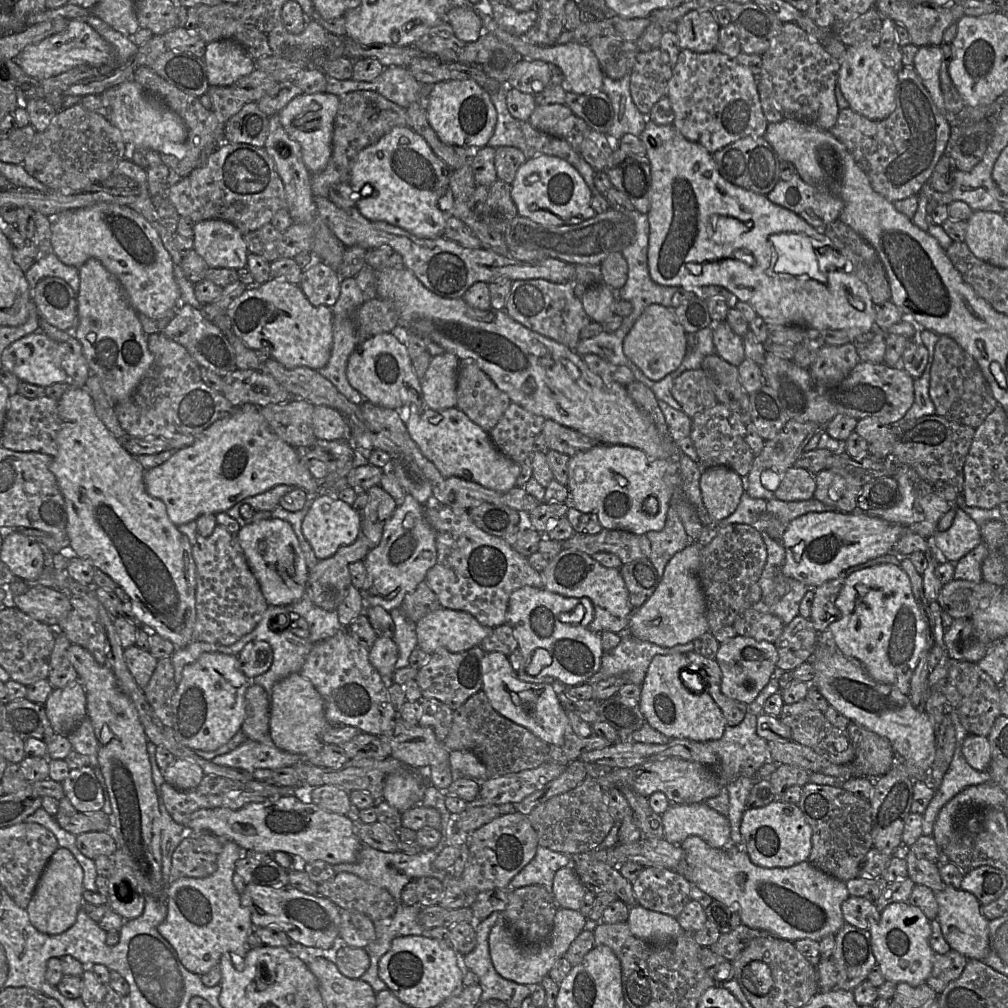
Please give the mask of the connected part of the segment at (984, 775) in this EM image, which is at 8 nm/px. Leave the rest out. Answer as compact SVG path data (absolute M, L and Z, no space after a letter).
M956 708L948 709L955 730L955 750L950 766L945 773L941 785L935 790L934 795L924 812L922 820L922 835L932 836L934 823L940 810L959 792L971 785L991 781L988 771L979 771L972 768L965 760L962 753L962 744L969 733L962 726Z

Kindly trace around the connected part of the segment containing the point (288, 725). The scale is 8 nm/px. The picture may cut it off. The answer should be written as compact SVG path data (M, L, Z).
M292 673L289 676L278 681L272 688L270 699L270 718L269 734L273 743L281 750L294 754L317 753L322 745L322 733L329 726L348 726L348 725L330 725L324 713L324 702L321 695L315 689L313 684L300 673Z

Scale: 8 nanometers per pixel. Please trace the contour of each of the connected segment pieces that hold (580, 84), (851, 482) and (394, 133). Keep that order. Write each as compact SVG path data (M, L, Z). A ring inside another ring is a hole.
M482 12L484 31L493 33L498 39L513 47L522 59L543 60L548 64L554 64L561 68L565 77L567 91L576 93L601 91L603 86L604 72L601 69L598 58L587 43L567 43L553 46L536 45L527 40L524 35L513 35L500 28L490 14Z
M823 469L815 474L814 498L832 510L852 513L857 507L861 486L851 477L844 477L832 469Z
M408 126L394 127L356 157L350 186L356 208L372 221L383 221L420 238L442 237L448 217L438 206L449 184L450 168L432 151L422 136Z

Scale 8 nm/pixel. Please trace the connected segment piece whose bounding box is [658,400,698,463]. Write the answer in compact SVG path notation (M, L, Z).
M658 400L658 405L677 447L691 460L698 463L698 456L690 437L691 419L682 410L676 410L662 400Z

